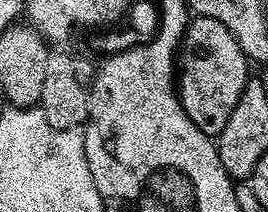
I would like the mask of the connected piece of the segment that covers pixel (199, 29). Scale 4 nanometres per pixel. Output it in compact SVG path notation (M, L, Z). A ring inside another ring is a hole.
M195 16L188 21L187 31L183 33L181 43L177 89L184 112L189 116L189 120L193 120L193 124L197 124L197 128L201 128L201 132L218 136L225 128L225 124L229 124L229 116L233 116L233 108L237 108L237 100L241 100L241 92L245 92L245 84L249 81L247 66L249 67L249 60L245 52L241 52L241 44L237 44L233 32L229 32L229 28L221 24L221 20Z

